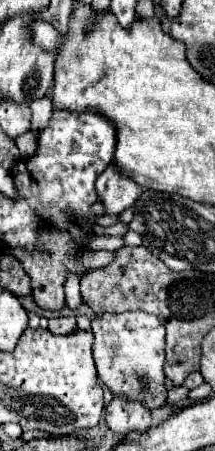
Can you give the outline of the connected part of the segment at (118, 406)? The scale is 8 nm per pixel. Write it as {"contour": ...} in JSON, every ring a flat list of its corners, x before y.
{"contour":[[114,395,106,407,106,423,114,433,128,435,130,431,146,431,152,425,150,409,124,395]]}

